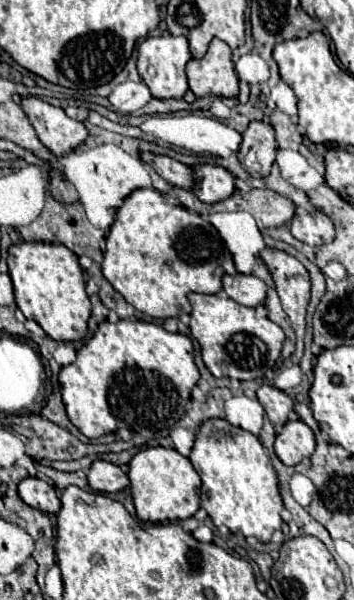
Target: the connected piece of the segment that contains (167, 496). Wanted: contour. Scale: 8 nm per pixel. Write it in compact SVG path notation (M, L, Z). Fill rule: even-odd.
M147 447L141 449L129 463L129 481L133 491L133 501L137 517L145 523L165 523L189 519L199 509L199 489L201 479L191 467L191 461L179 455L175 449Z

